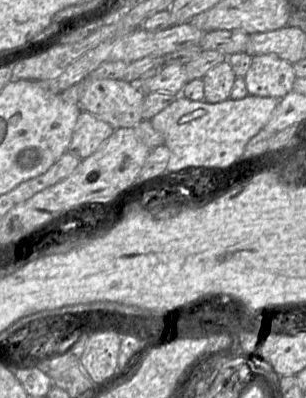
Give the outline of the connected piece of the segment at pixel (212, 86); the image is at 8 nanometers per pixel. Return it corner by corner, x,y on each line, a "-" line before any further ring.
227,61
211,68
202,78
204,99
207,103
219,103
230,98
236,75

